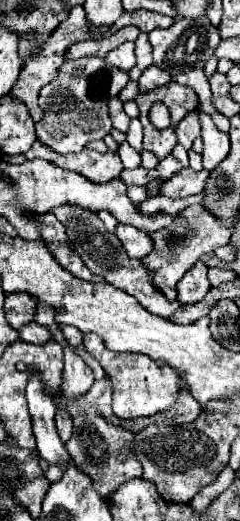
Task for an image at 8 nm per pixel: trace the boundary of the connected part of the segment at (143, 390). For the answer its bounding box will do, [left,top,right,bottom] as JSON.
[85,333,179,419]

